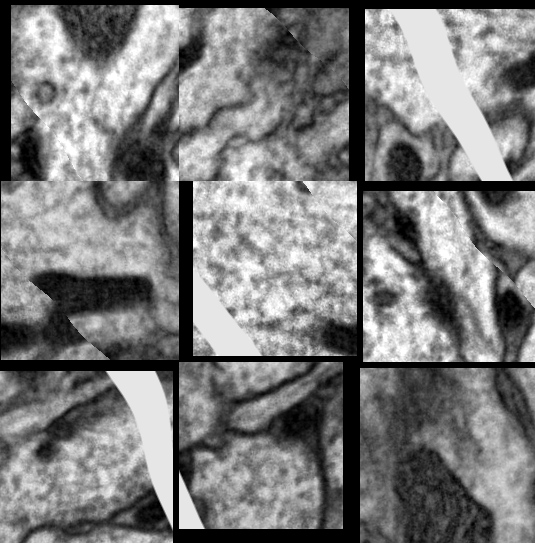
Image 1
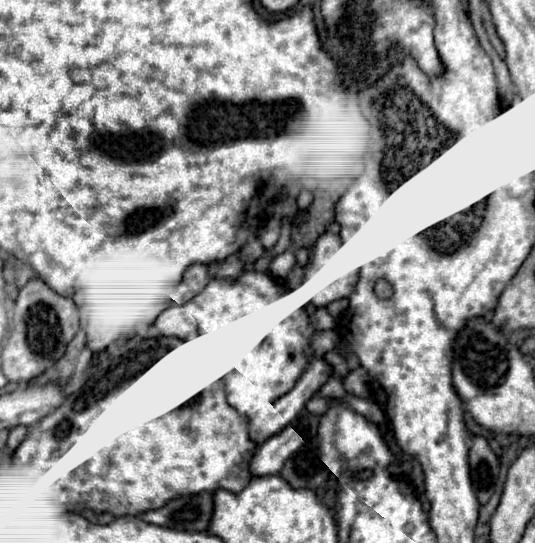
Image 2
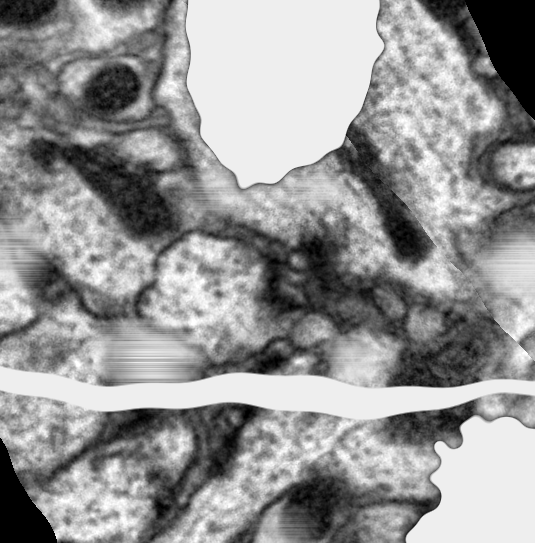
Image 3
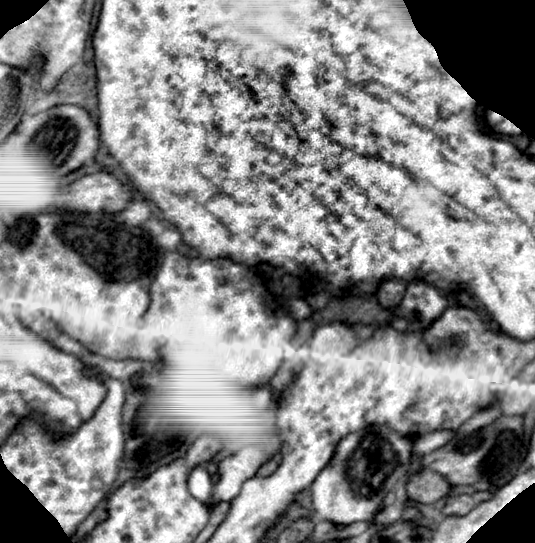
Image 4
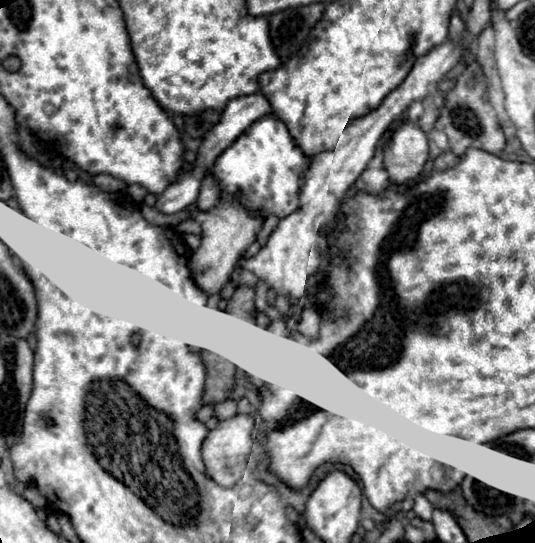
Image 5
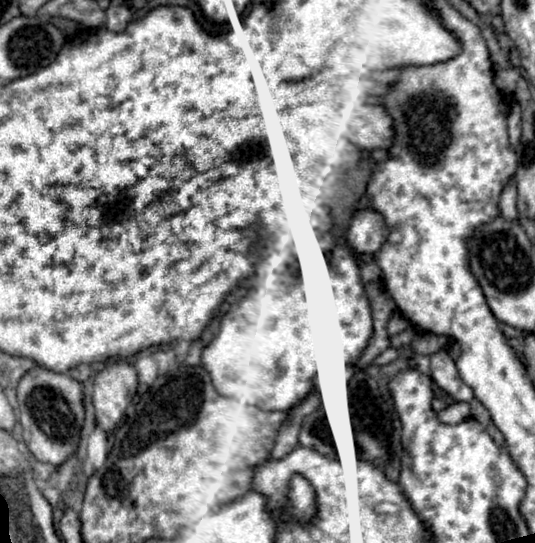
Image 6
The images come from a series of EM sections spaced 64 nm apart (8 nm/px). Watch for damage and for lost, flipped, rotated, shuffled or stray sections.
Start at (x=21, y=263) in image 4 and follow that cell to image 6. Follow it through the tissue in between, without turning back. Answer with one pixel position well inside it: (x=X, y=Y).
(x=184, y=448)

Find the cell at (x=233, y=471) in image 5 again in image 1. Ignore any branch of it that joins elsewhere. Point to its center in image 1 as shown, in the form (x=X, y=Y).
(x=370, y=508)

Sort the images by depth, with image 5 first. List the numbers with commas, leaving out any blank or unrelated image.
5, 1, 2, 3, 6, 4

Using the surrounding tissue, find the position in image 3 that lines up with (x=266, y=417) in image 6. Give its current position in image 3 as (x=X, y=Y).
(x=131, y=307)

